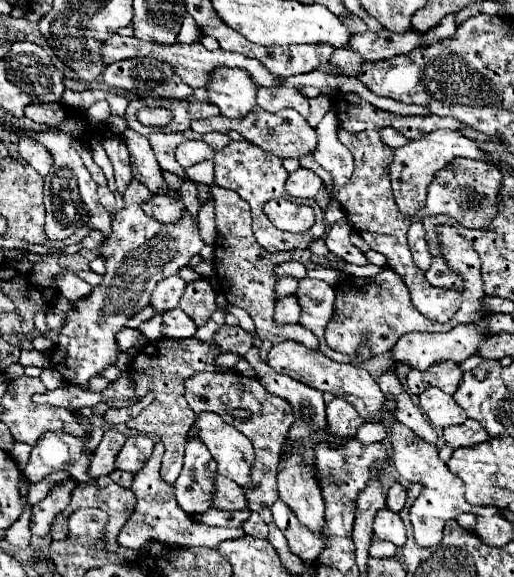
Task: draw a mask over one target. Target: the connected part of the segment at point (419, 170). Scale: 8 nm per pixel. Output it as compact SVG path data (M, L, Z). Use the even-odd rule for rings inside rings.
M433 131L417 141L411 141L405 147L395 149L395 159L389 165L389 175L393 183L395 203L403 215L417 215L425 201L427 201L427 187L431 185L435 173L447 163L451 163L455 157L469 157L469 159L483 159L487 157L487 151L477 147L477 141L461 135L459 131Z

